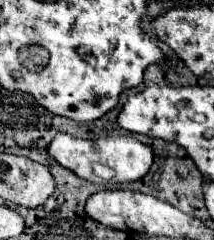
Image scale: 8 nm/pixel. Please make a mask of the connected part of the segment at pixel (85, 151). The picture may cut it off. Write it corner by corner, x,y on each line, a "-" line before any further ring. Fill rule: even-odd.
57,133
55,139
51,141
51,145
47,147
47,151
65,169
73,171
77,177
87,179
91,183
131,183
131,181
141,179
149,171
149,167
153,165
153,151
133,137
103,137
97,141
85,141
85,139
71,137
67,133
-
95,163
103,163
103,165
111,167
115,171
113,177
109,181
97,177
93,173

